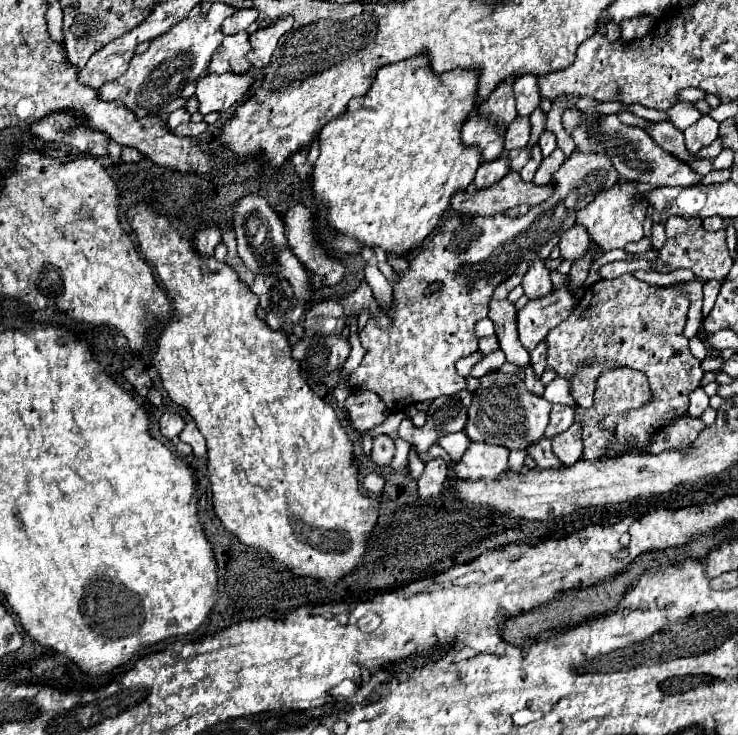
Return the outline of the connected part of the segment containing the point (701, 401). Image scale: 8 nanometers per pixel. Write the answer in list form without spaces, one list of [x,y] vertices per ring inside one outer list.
[[[696,388],[694,394],[690,394],[690,408],[688,408],[688,412],[692,416],[700,416],[706,408],[708,408],[708,394],[704,392],[704,388]]]

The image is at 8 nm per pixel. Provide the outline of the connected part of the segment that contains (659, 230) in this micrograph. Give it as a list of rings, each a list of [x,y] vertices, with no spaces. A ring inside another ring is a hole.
[[[658,222],[652,226],[652,248],[662,248],[662,244],[666,242],[666,236],[664,236],[664,224]]]

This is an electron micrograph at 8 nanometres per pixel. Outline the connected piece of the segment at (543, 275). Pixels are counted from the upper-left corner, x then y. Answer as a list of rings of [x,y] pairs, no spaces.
[[[544,260],[530,262],[530,268],[522,280],[522,286],[524,286],[524,294],[528,298],[540,298],[540,296],[546,296],[552,292],[550,272],[548,272]]]

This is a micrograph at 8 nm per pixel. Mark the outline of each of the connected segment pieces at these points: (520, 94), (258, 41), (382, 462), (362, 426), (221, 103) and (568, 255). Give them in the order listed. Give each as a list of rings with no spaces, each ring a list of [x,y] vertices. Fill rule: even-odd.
[[[524,74],[514,82],[516,110],[520,116],[530,116],[540,106],[538,78],[534,74]]]
[[[288,16],[288,18],[280,18],[276,24],[272,26],[266,26],[266,28],[260,28],[256,30],[254,34],[250,34],[250,44],[252,44],[252,52],[250,52],[250,62],[254,64],[254,68],[262,68],[270,62],[270,56],[280,40],[280,36],[284,32],[288,32],[294,24],[294,18]]]
[[[376,436],[372,444],[372,464],[376,468],[386,468],[390,466],[394,458],[394,440],[390,436]]]
[[[352,390],[352,394],[344,402],[344,408],[352,422],[352,428],[360,434],[380,426],[390,414],[380,396],[368,390]]]
[[[210,74],[198,80],[196,98],[200,102],[200,114],[208,112],[226,112],[228,108],[244,102],[248,98],[248,90],[254,84],[254,74],[246,76],[238,74]]]
[[[572,226],[560,236],[560,254],[564,260],[580,260],[590,244],[590,236],[584,226]]]

